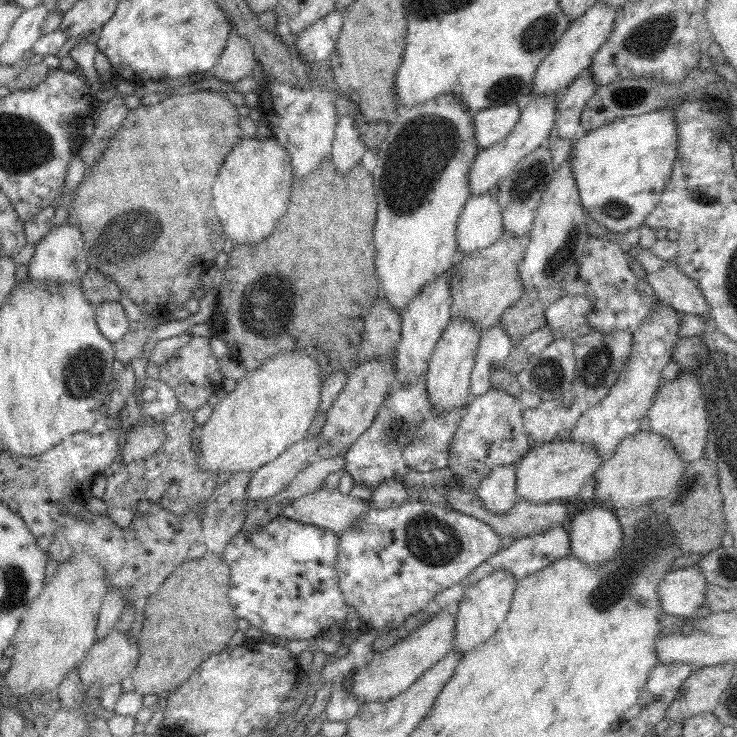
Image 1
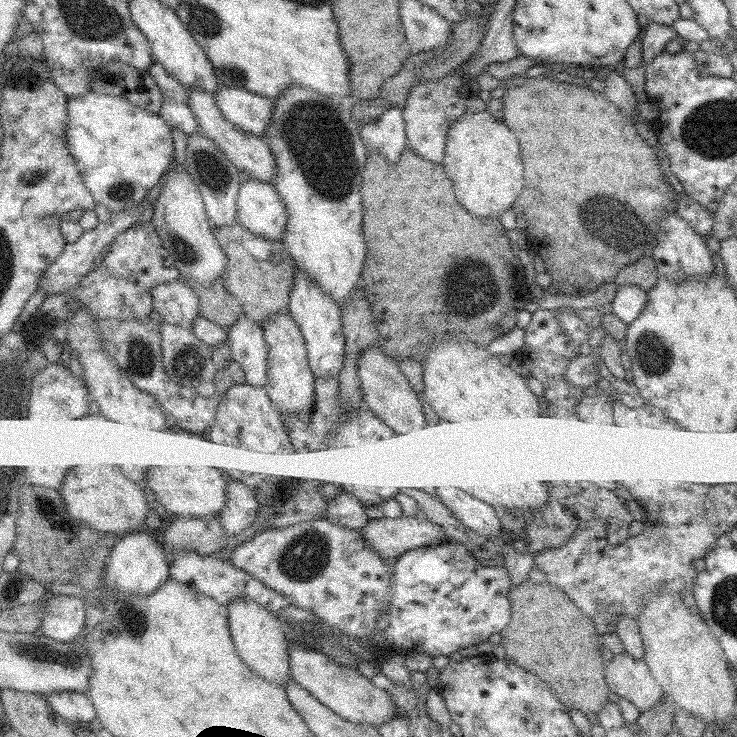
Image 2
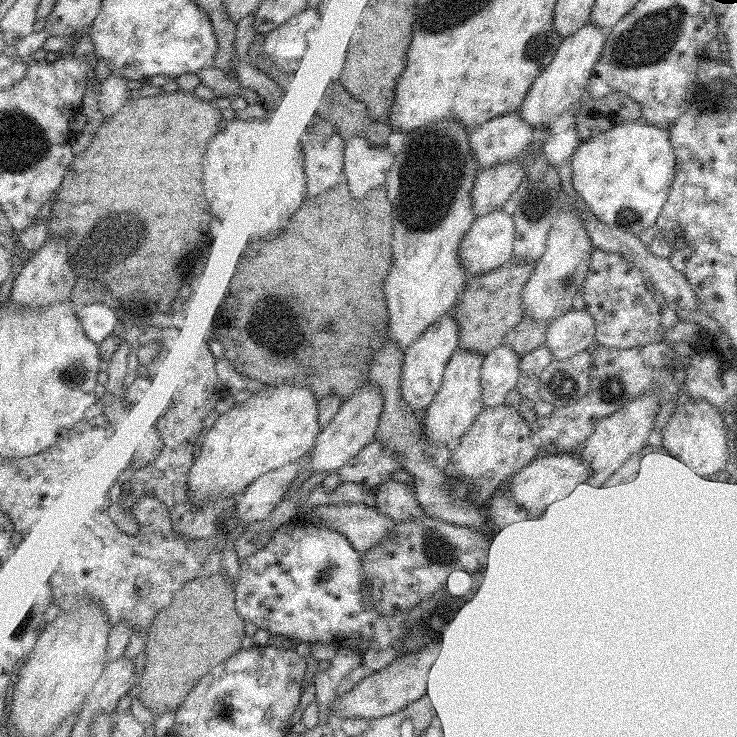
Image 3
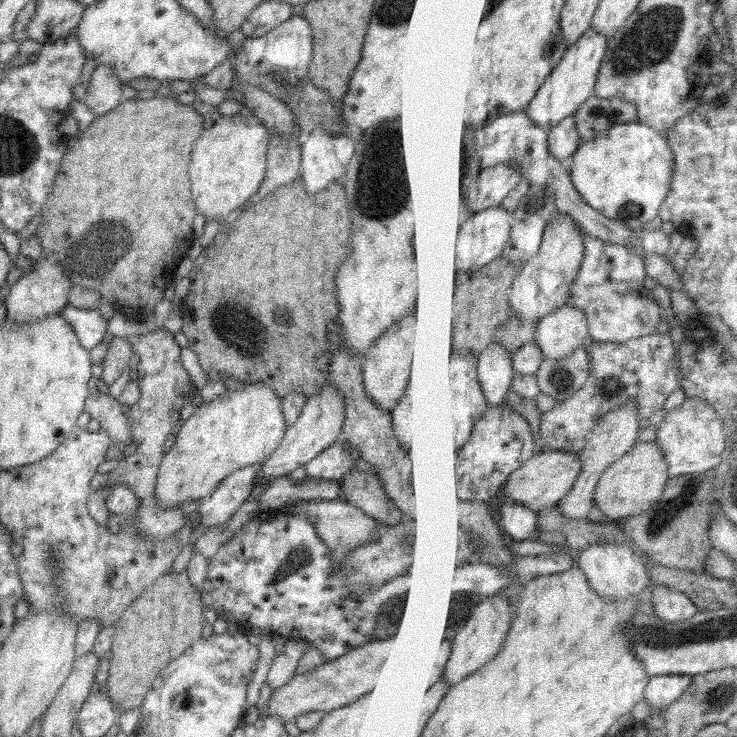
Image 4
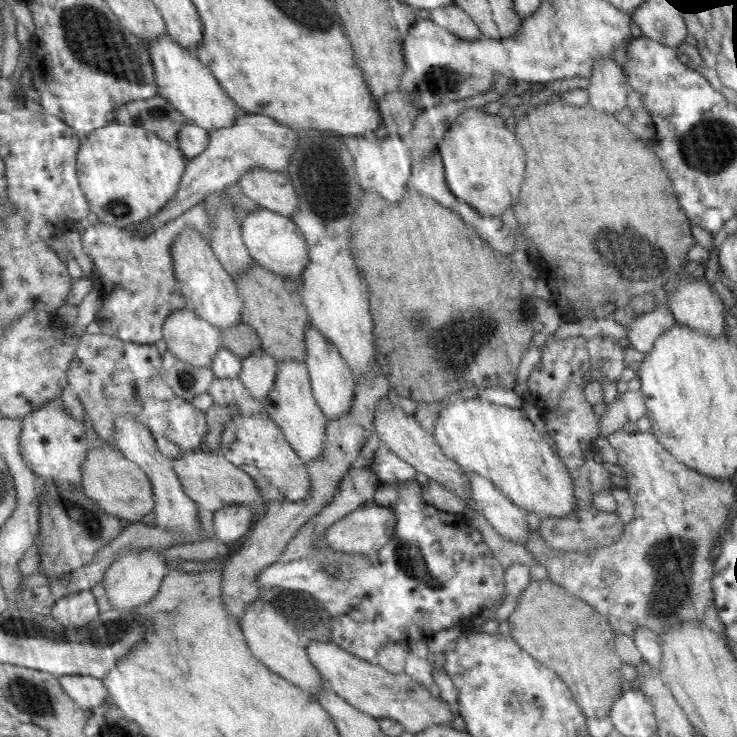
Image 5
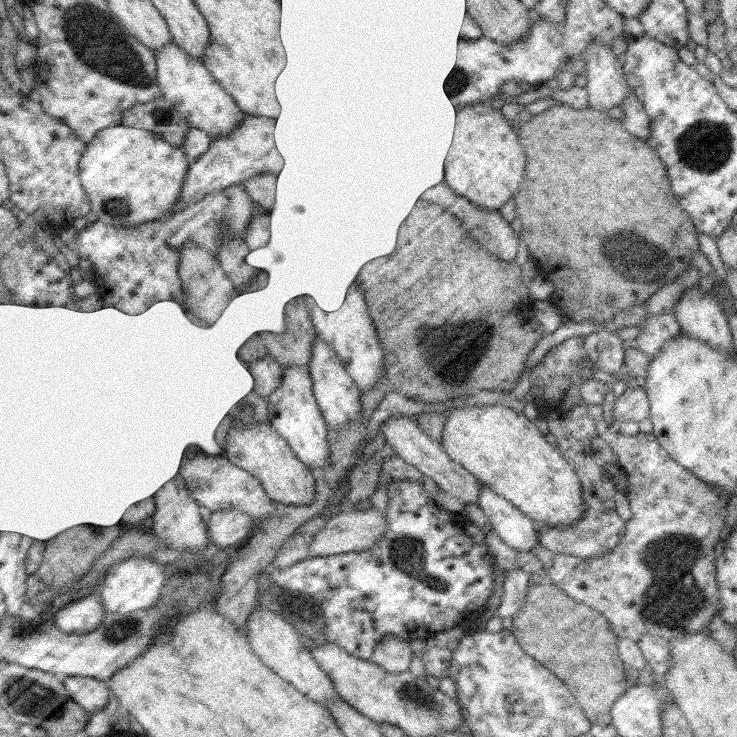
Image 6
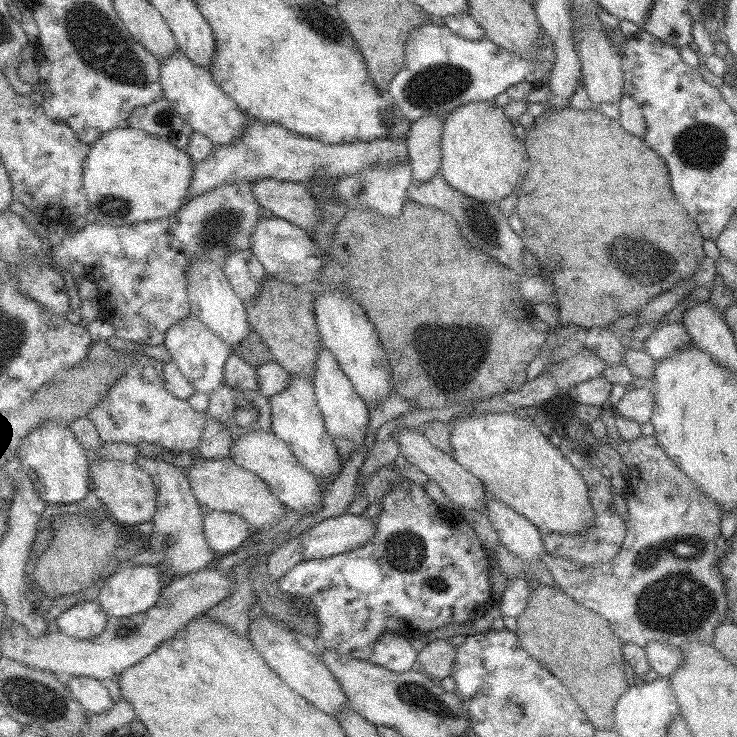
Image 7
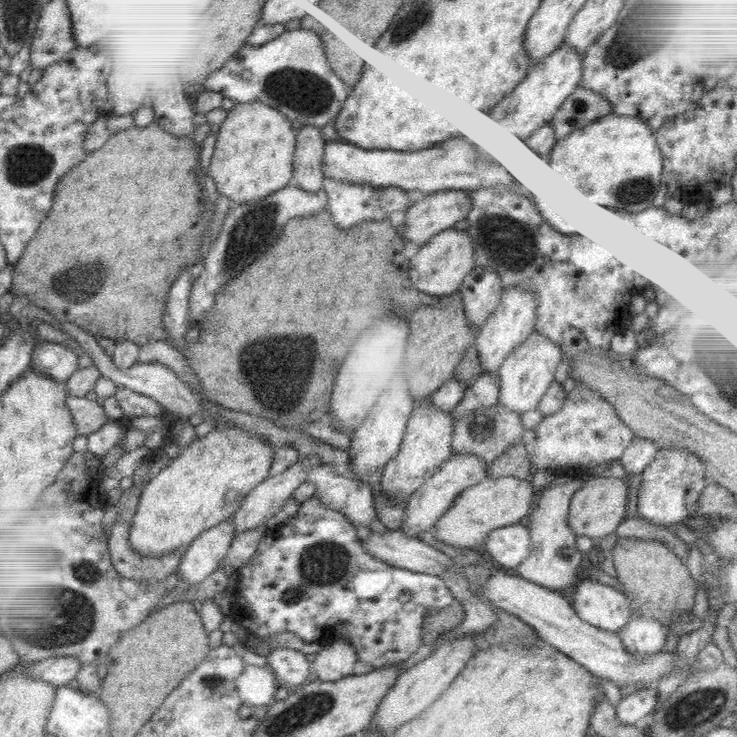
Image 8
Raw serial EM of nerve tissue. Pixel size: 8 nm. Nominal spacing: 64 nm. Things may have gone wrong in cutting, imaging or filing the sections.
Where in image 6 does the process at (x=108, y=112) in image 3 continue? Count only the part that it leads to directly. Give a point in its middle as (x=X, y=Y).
(x=606, y=89)

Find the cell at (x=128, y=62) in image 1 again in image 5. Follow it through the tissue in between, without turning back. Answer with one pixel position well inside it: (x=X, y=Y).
(x=563, y=40)

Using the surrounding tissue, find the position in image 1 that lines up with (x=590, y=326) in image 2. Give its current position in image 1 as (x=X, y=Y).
(x=146, y=349)

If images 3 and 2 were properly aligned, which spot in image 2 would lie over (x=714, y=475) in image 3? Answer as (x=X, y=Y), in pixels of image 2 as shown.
(x=35, y=490)

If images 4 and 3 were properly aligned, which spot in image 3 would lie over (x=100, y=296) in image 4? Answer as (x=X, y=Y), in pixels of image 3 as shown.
(x=104, y=293)

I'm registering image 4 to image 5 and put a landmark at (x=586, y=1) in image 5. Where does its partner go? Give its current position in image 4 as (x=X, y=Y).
(x=127, y=0)

